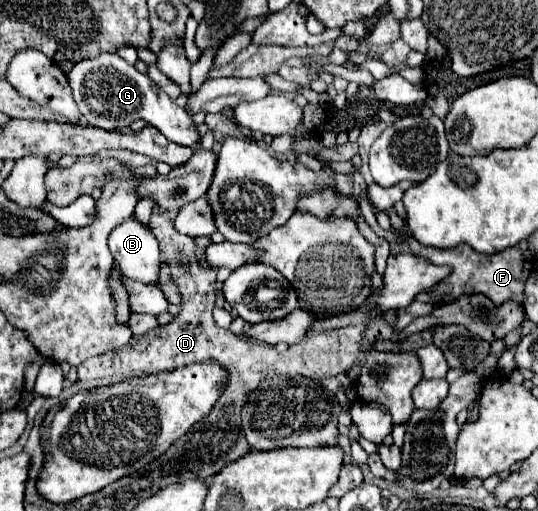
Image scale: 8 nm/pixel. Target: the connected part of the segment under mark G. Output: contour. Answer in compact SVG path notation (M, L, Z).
M100 54L84 62L74 64L68 74L72 86L74 102L90 126L102 130L120 130L130 126L134 120L144 120L146 124L158 128L170 142L180 146L194 146L198 140L196 126L192 124L186 110L168 98L146 74L140 74L134 66L126 64L118 54Z

